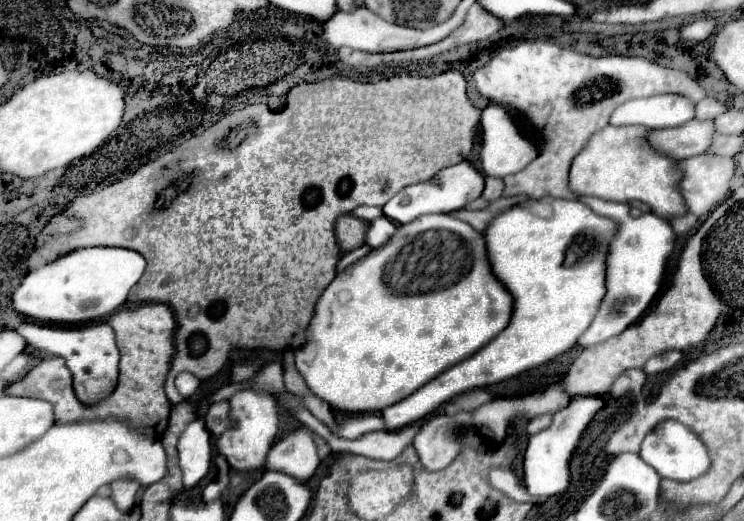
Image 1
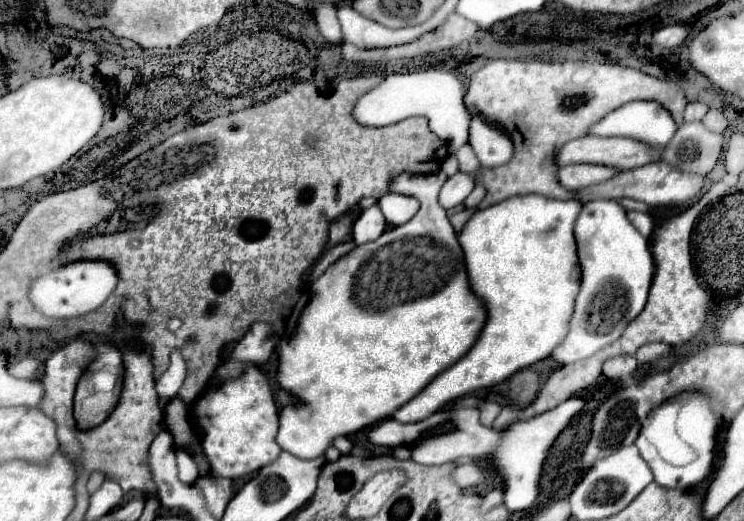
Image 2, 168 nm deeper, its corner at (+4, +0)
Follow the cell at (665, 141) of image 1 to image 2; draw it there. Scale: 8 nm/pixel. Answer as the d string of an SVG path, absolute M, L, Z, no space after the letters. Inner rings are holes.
M582 136L566 142L556 150L554 162L558 166L568 164L600 164L614 170L632 170L648 162L660 160L662 152L652 152L642 142L630 138L600 138Z

